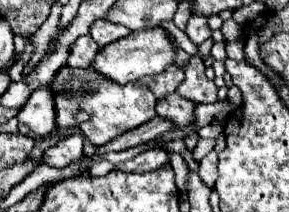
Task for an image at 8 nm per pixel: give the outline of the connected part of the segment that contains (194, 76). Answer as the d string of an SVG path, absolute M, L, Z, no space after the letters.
M193 55L183 67L185 81L177 87L177 93L195 103L215 103L217 101L217 85L205 77L205 65L201 57Z

